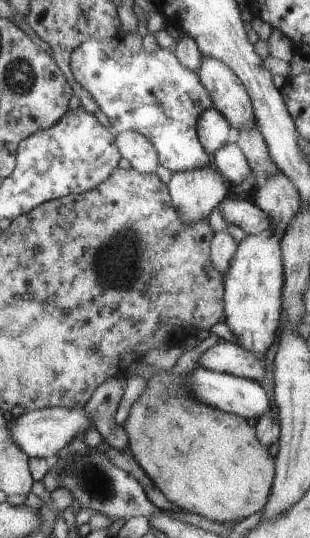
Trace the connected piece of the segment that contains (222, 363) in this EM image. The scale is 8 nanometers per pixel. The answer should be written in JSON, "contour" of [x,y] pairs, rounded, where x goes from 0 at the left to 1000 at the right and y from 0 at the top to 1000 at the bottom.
{"contour":[[[713,632],[648,658],[635,678],[845,712],[858,690],[852,669],[794,654],[758,636]]]}

